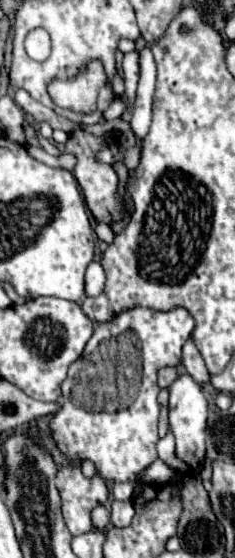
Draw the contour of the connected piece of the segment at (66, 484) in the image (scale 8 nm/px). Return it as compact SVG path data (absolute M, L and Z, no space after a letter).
M79 465L61 467L57 473L57 485L61 495L61 509L65 525L73 535L81 535L93 529L91 511L95 505L107 501L107 485L95 475L93 479L83 477Z

